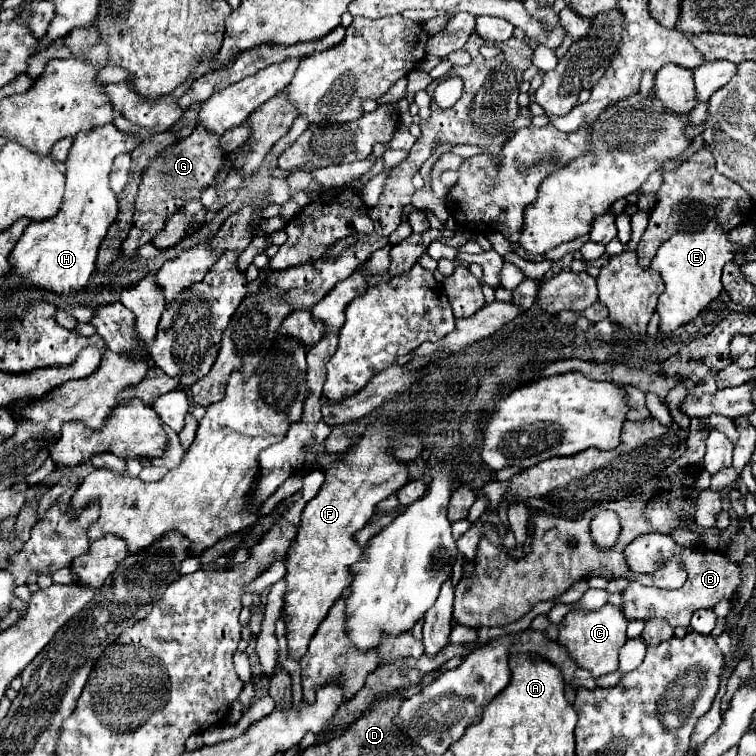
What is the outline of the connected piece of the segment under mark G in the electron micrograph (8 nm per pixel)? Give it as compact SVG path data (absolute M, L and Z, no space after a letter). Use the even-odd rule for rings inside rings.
M197 127L187 139L175 143L173 147L167 147L161 157L151 163L151 169L143 173L143 181L135 199L133 227L121 245L123 257L137 257L137 249L145 243L151 243L151 239L159 229L163 229L167 219L183 209L185 201L199 197L201 191L211 185L221 163L223 151L219 149L219 135L211 135L201 127Z

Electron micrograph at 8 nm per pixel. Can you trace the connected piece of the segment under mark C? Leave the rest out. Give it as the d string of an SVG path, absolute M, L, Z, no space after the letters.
M603 605L595 611L569 611L559 627L557 643L561 643L569 657L583 669L591 671L593 677L613 673L619 667L619 649L627 641L627 619L615 605Z

